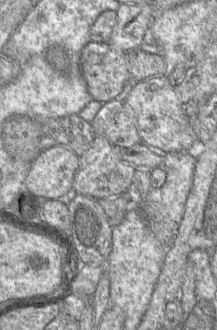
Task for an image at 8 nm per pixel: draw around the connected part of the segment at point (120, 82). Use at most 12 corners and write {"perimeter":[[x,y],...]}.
{"perimeter":[[88,42],[81,71],[93,100],[128,89],[127,54]]}

